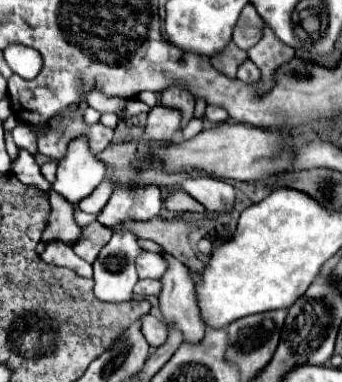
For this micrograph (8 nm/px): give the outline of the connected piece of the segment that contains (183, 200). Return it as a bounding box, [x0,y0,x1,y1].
[164,191,204,213]

